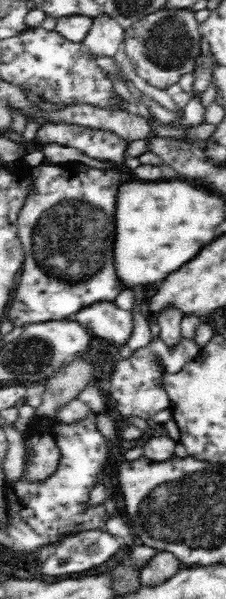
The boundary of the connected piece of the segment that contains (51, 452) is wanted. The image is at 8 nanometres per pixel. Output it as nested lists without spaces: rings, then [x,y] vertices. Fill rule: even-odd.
[[[33,434],[26,443],[26,447],[31,447],[32,458],[29,458],[29,463],[26,463],[24,476],[29,477],[31,481],[37,481],[37,479],[47,479],[49,475],[53,475],[57,467],[57,459],[59,459],[55,440],[47,434],[40,436]]]

